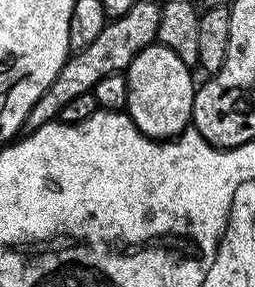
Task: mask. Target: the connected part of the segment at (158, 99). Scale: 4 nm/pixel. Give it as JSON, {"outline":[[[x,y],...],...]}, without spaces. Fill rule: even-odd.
{"outline":[[[159,43],[146,46],[138,51],[136,58],[126,70],[128,79],[127,115],[142,131],[142,135],[153,137],[155,141],[175,139],[189,128],[192,120],[192,104],[197,82],[192,82],[193,70],[170,47]]]}

